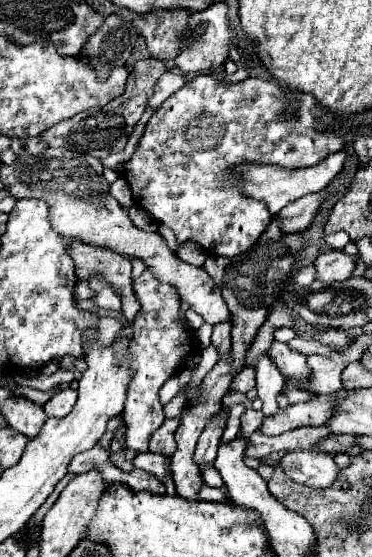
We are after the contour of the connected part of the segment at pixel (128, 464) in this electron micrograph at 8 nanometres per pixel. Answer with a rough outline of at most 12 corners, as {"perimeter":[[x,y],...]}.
{"perimeter":[[120,449],[110,455],[116,467],[132,471],[132,459],[136,457],[130,449]]}

